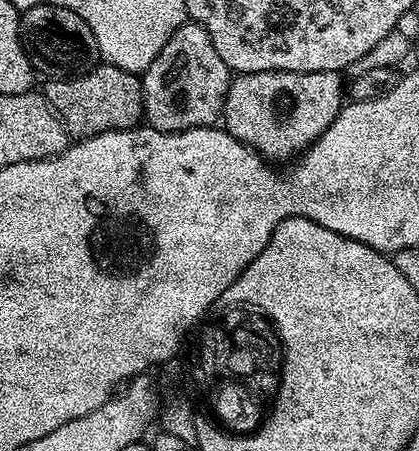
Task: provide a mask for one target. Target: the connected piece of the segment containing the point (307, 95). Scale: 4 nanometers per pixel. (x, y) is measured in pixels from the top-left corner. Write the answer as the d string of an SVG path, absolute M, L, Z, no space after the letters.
M265 71L264 73L248 73L247 75L235 74L230 80L230 88L226 94L226 104L222 107L222 119L224 120L225 130L229 131L232 137L241 139L243 143L254 148L267 161L290 158L290 160L293 160L295 157L301 156L302 152L307 151L324 133L324 129L328 129L328 125L332 125L332 121L336 121L336 117L341 113L344 106L344 79L342 83L342 78L343 76L336 71L313 71L312 73L300 73L299 71Z

